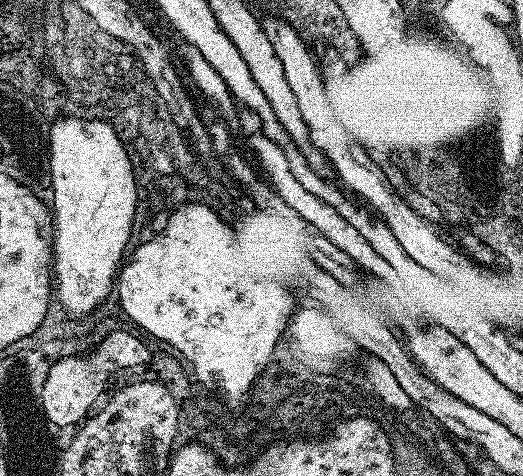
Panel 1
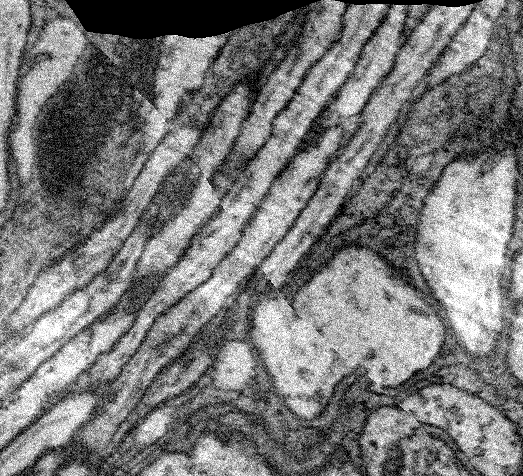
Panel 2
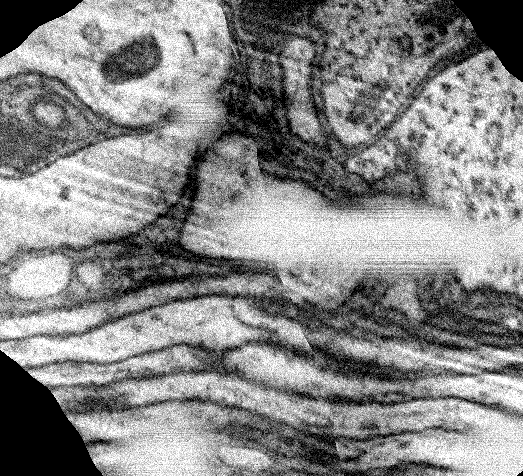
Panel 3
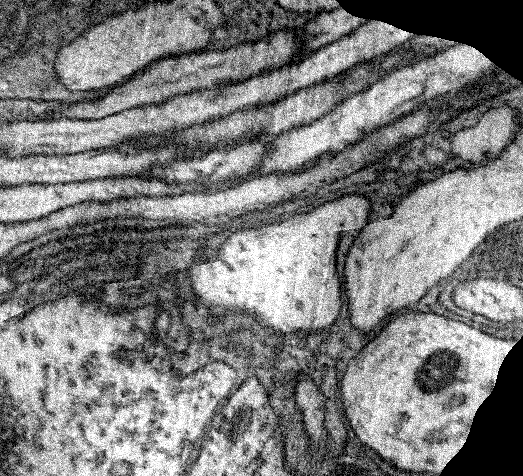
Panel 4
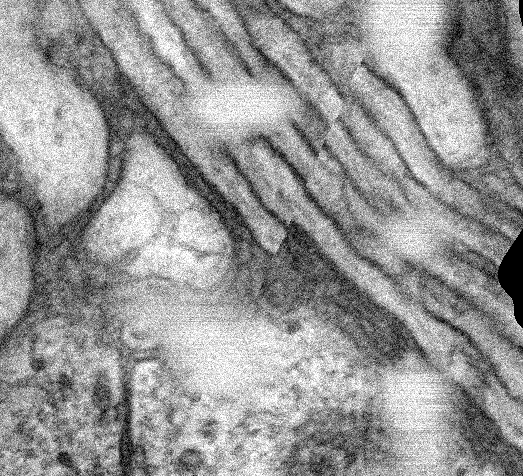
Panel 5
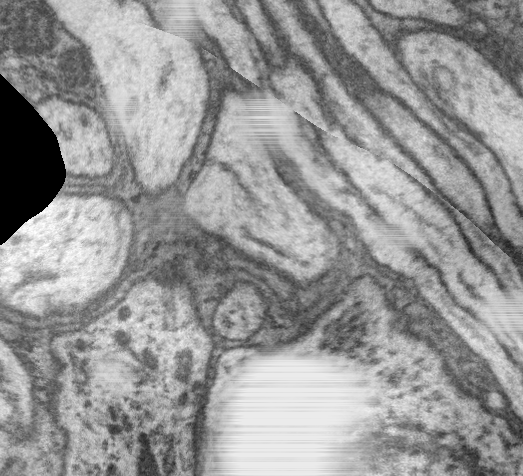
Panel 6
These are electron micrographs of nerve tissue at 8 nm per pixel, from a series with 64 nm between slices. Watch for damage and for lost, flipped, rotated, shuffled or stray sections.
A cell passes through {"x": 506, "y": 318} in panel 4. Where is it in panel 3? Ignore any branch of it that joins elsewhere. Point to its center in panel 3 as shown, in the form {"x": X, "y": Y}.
{"x": 52, "y": 114}

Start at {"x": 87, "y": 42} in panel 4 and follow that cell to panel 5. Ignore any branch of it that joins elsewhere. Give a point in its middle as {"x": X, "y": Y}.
{"x": 439, "y": 93}

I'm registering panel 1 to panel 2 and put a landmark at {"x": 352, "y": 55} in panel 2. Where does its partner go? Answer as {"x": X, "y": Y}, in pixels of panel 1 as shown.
{"x": 212, "y": 2}

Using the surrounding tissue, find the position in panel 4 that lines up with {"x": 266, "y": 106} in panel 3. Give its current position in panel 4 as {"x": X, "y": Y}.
{"x": 315, "y": 402}

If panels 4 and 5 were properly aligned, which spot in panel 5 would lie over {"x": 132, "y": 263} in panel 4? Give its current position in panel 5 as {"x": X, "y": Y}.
{"x": 304, "y": 297}

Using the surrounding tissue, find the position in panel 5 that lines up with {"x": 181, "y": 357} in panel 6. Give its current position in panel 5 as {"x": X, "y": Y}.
{"x": 97, "y": 375}

